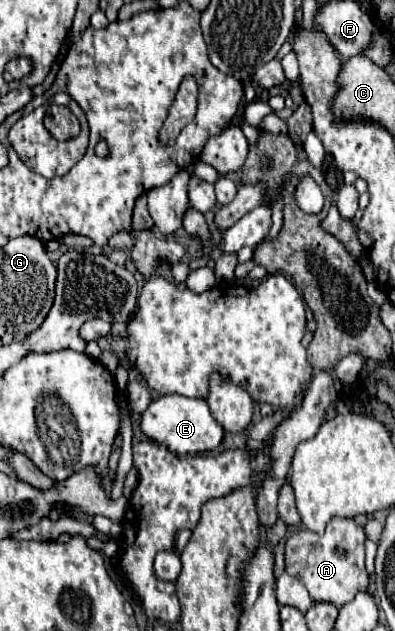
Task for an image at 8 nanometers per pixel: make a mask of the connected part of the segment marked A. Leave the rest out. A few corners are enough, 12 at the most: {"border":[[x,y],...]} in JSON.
{"border":[[333,517],[285,543],[285,571],[313,601],[345,605],[369,585],[363,527]]}

